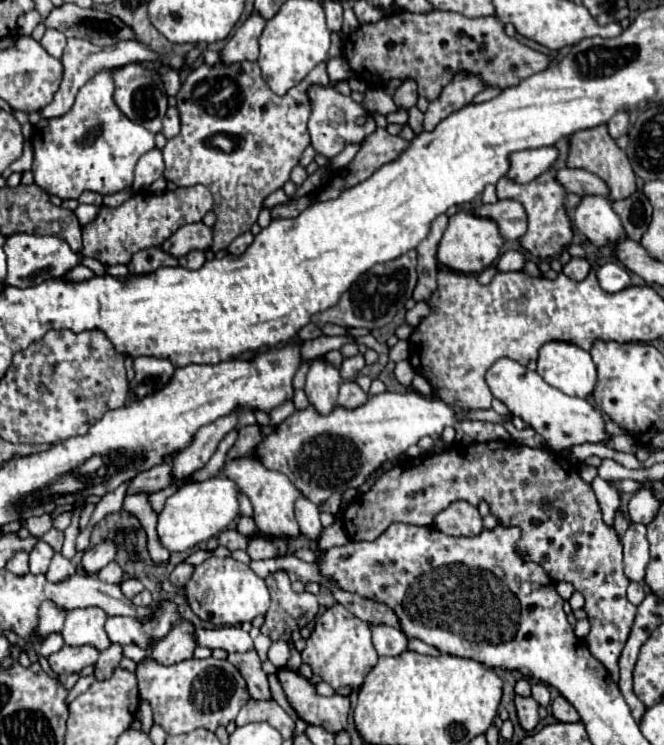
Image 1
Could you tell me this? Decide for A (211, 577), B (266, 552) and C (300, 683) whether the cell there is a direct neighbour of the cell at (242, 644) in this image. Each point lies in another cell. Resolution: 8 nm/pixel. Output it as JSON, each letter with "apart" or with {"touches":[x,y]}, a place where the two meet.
{"A":{"touches":[228,625]},"B":"apart","C":"apart"}

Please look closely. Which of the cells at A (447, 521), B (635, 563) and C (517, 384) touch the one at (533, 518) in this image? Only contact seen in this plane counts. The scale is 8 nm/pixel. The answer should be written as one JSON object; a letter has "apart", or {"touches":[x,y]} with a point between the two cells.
{"A":{"touches":[448,506]},"B":{"touches":[623,562]},"C":{"touches":[554,450]}}

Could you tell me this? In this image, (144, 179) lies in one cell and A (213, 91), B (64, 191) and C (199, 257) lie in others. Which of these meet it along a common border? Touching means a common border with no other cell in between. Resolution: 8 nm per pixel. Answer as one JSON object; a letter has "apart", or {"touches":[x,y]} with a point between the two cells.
{"A":{"touches":[163,162]},"B":{"touches":[136,165]},"C":"apart"}

